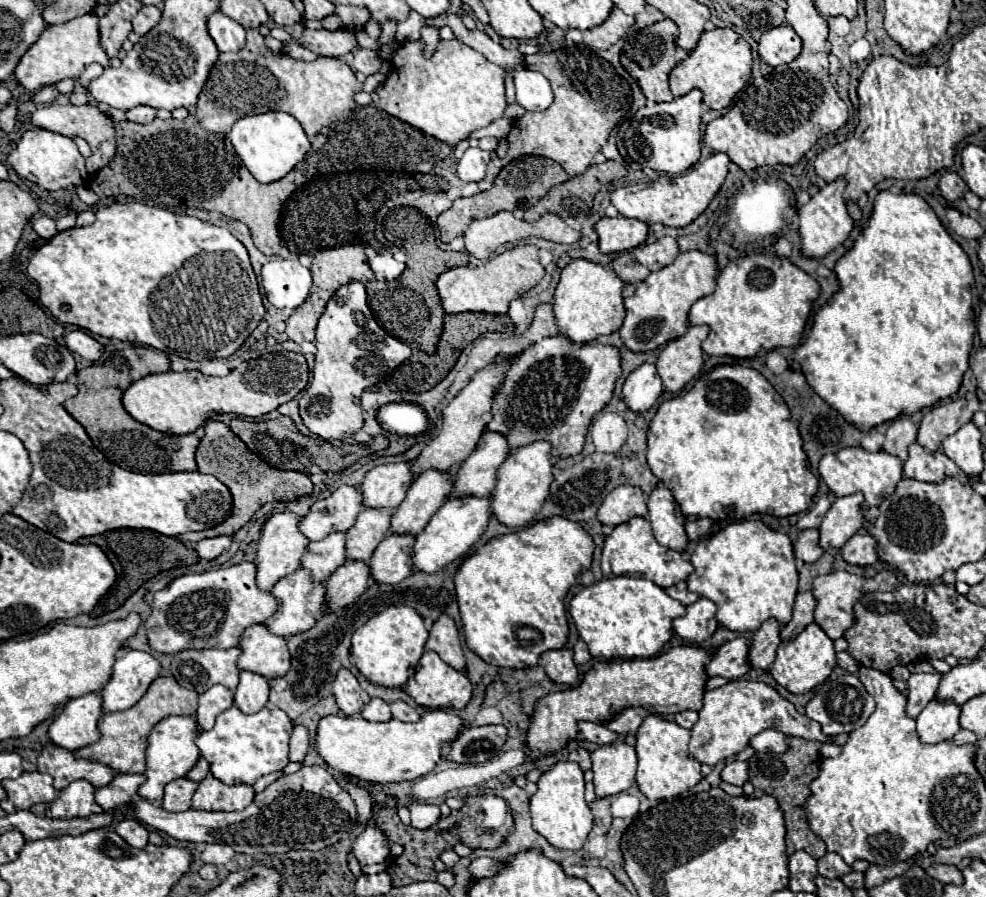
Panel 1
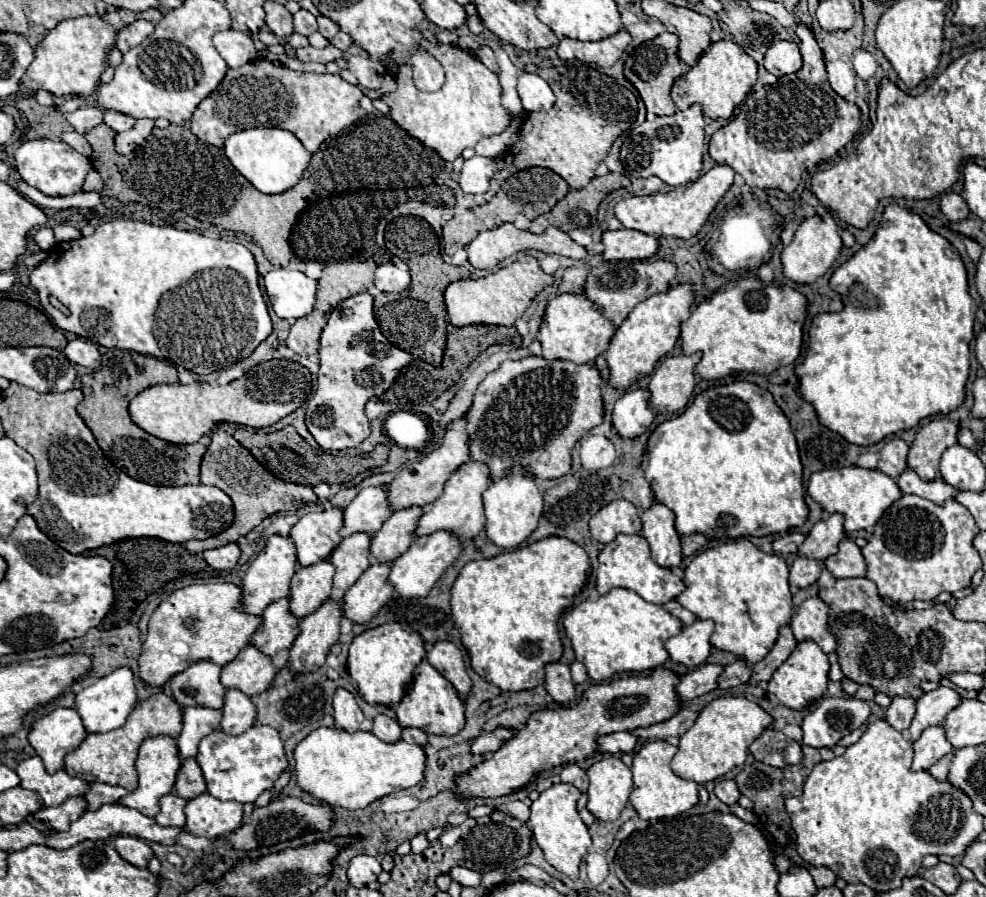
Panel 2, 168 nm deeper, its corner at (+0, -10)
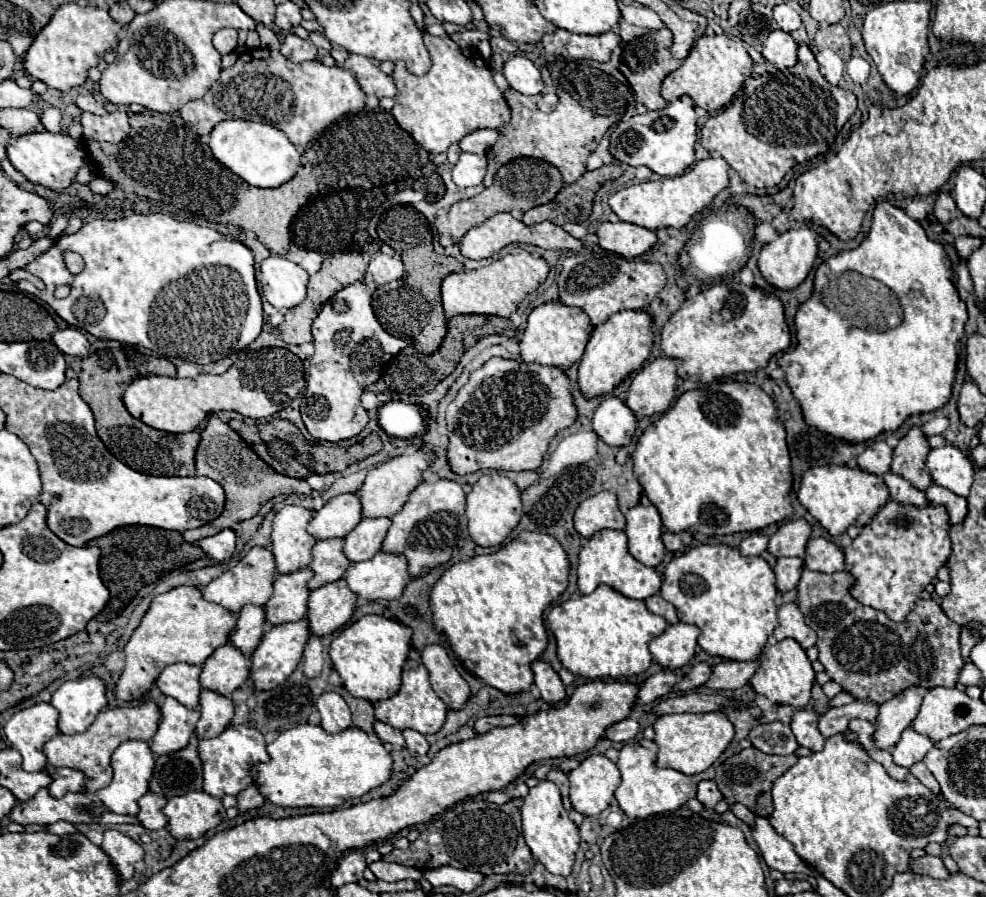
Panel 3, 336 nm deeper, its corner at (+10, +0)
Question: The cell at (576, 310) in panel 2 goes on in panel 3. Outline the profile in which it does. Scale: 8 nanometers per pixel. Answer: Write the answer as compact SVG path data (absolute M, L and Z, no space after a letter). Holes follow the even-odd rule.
M553 301L531 311L525 333L519 343L521 347L519 355L525 363L539 363L547 367L569 369L573 363L581 359L591 331L593 331L593 325L587 321L587 315L581 309L567 307L561 301Z

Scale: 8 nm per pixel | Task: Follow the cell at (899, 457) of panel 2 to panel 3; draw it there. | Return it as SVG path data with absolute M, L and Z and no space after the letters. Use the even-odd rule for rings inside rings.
M873 441L859 457L859 469L873 473L873 475L885 475L891 467L891 455L893 449L885 441Z

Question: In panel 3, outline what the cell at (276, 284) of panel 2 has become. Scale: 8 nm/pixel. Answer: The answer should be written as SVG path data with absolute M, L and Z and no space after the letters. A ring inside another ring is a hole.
M271 255L261 263L263 297L277 309L291 309L305 299L307 271L285 257Z

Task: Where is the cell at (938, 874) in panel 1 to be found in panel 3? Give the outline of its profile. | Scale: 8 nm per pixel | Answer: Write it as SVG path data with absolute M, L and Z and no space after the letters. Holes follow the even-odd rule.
M933 855L913 859L911 861L911 871L919 873L919 875L929 875L929 877L935 877L935 879L947 879L949 877L949 871L943 865L941 857L933 857Z

